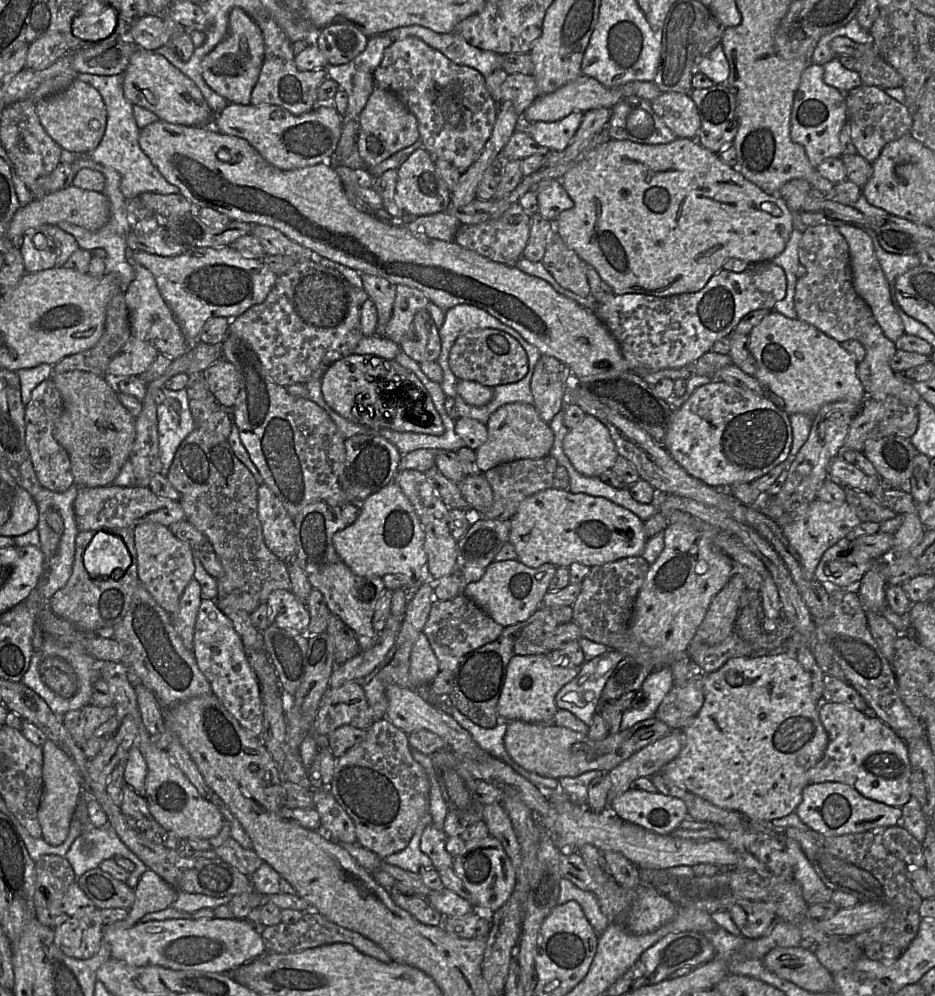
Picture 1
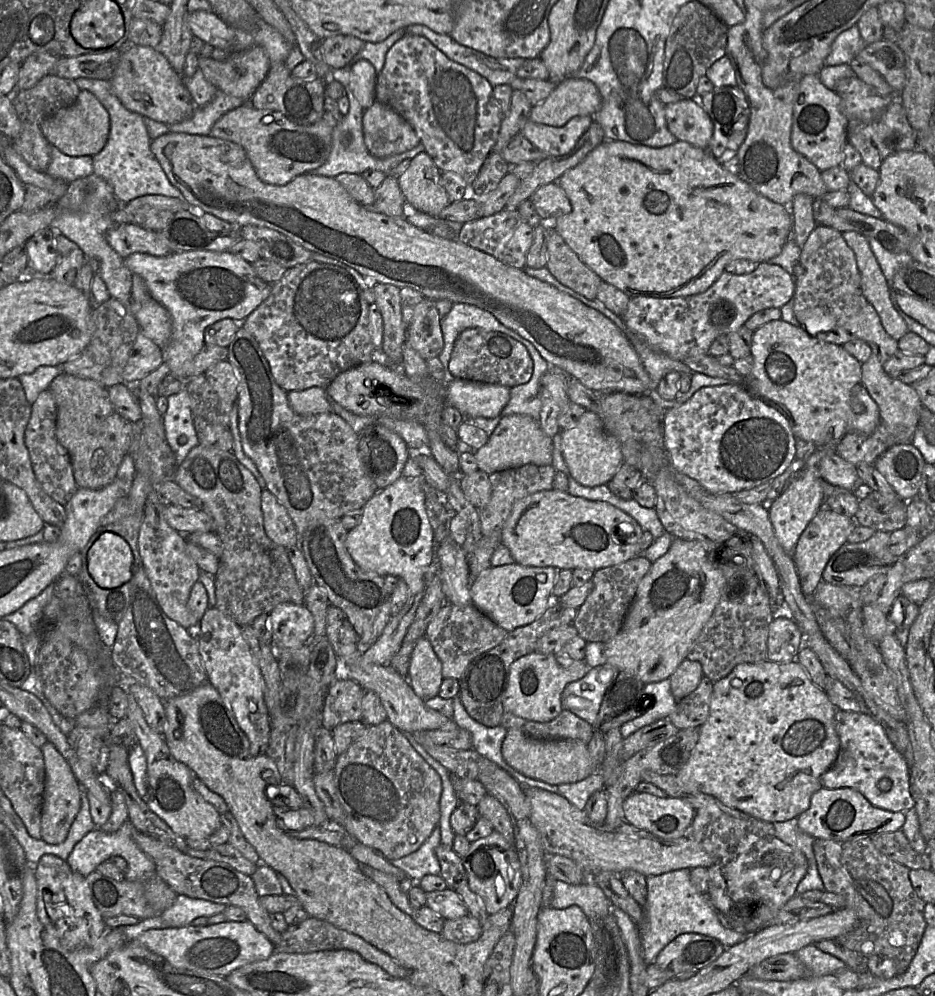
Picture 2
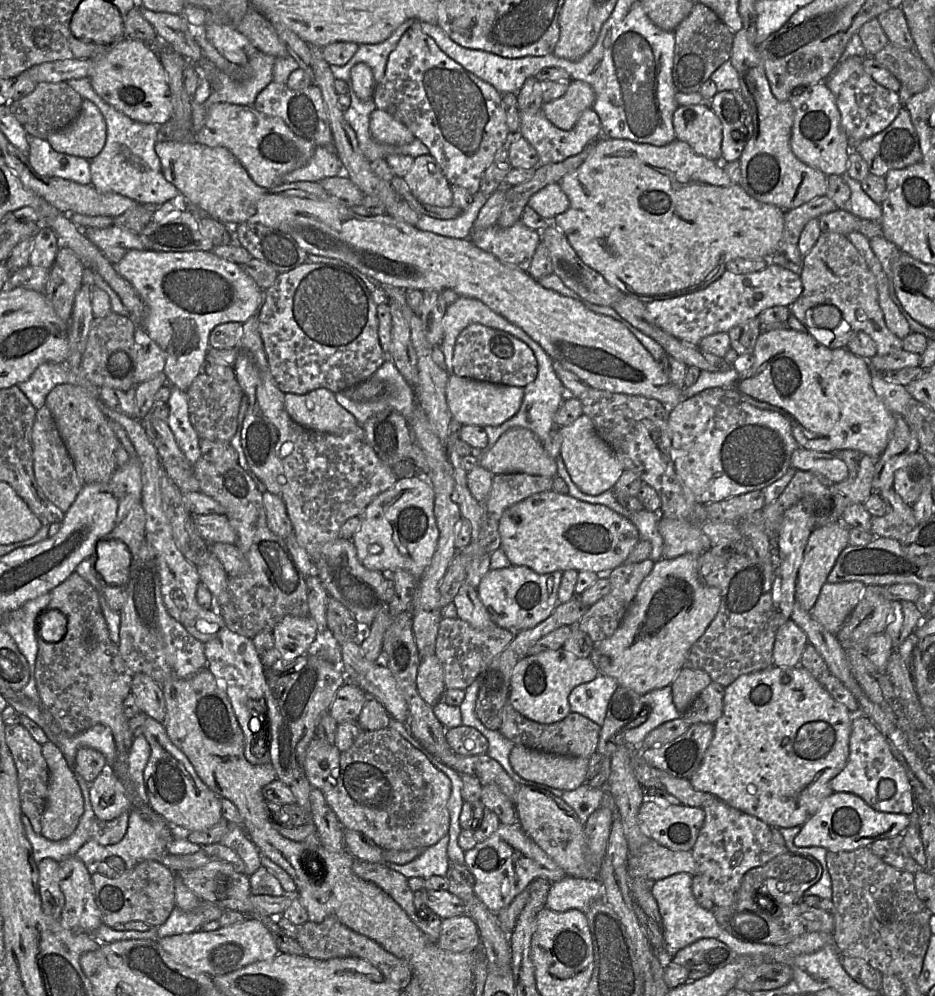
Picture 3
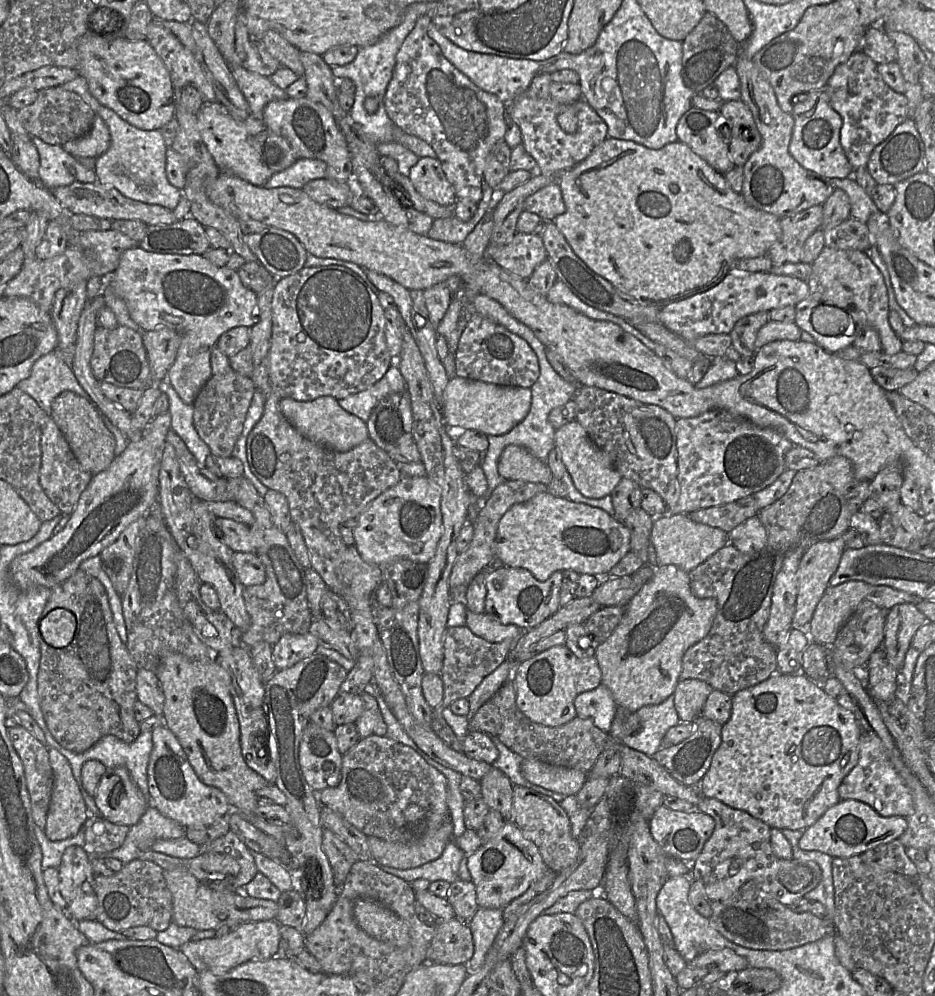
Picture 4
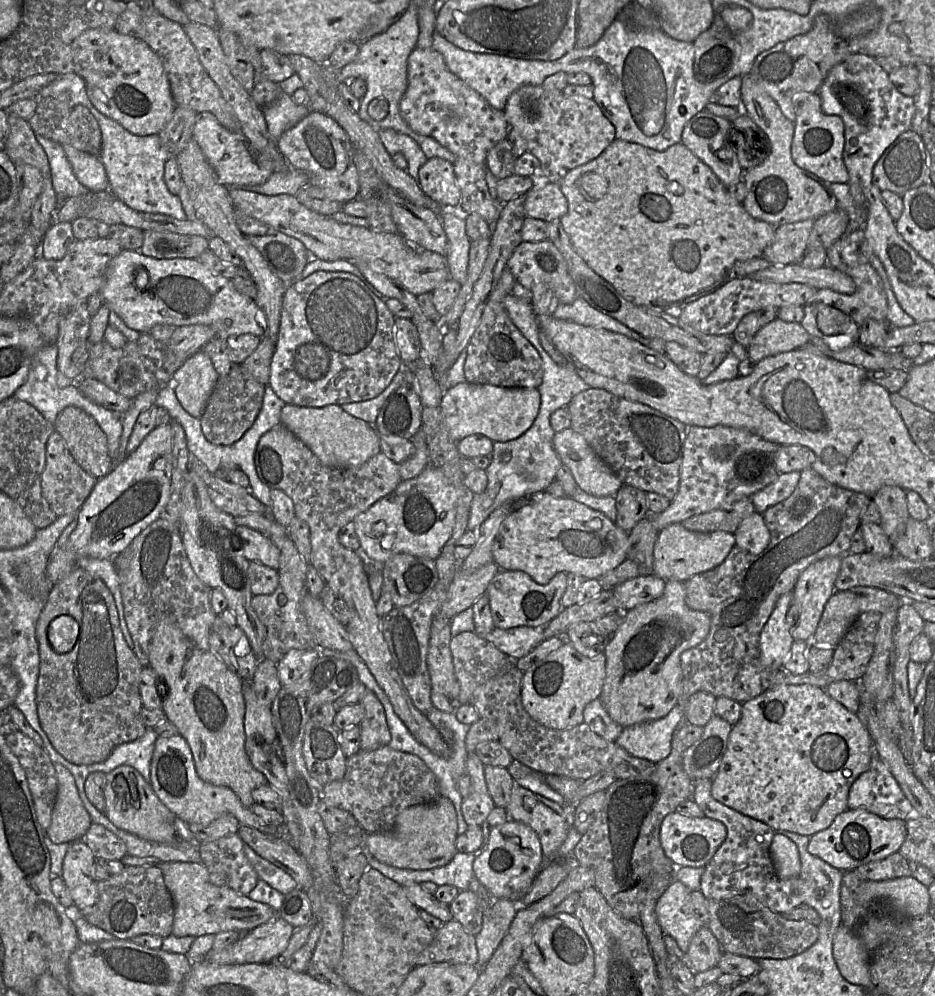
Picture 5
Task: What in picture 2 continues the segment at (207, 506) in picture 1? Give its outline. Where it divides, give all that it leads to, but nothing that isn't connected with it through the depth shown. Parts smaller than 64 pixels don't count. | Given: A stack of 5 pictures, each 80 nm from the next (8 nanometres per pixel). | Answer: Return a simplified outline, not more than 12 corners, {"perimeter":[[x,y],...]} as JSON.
{"perimeter":[[196,445],[171,477],[222,544],[216,608],[239,627],[305,605],[262,489],[233,452]]}

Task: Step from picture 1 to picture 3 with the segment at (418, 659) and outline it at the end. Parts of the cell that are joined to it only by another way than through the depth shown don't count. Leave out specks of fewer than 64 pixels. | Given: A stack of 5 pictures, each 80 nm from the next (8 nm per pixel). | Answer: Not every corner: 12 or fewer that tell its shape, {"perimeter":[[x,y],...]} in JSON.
{"perimeter":[[436,654],[421,658],[416,685],[433,707],[446,690]]}

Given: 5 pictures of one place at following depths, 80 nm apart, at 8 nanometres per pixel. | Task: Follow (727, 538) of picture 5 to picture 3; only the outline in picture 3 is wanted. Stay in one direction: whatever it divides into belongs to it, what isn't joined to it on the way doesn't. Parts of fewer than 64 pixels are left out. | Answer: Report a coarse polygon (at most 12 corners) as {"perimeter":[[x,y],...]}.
{"perimeter":[[660,516],[662,558],[699,556],[709,537],[687,520]]}

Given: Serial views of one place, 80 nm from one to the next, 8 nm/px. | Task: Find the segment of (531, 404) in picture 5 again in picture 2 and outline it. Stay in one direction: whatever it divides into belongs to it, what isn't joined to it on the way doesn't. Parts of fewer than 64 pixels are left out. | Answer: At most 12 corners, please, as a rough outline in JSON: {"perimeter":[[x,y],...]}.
{"perimeter":[[455,378],[447,404],[469,419],[494,418],[510,388]]}

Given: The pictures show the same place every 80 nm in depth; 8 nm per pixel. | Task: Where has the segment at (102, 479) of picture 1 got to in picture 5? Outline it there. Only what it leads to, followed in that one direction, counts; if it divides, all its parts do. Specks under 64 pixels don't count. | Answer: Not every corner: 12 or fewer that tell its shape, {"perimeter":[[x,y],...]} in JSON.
{"perimeter":[[65,407],[54,428],[96,479],[113,467],[96,420]]}

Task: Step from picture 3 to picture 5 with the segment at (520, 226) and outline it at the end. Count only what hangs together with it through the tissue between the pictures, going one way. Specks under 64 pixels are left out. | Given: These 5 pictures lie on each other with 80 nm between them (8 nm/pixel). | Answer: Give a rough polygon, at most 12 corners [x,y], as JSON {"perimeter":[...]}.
{"perimeter":[[549,240],[522,241],[506,267],[516,292],[549,286],[559,304],[579,297],[563,255]]}

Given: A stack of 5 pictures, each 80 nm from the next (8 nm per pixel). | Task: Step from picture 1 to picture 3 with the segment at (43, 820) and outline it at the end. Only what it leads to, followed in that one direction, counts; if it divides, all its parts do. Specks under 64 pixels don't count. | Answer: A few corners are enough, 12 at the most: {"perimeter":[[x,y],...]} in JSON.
{"perimeter":[[60,749],[42,755],[49,781],[41,835],[71,836],[84,812],[76,776]]}

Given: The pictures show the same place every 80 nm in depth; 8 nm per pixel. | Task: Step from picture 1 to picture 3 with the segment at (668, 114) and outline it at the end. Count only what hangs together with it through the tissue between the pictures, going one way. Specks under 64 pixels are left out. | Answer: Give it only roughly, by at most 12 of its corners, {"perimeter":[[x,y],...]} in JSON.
{"perimeter":[[708,105],[673,114],[678,140],[720,162],[722,125]]}

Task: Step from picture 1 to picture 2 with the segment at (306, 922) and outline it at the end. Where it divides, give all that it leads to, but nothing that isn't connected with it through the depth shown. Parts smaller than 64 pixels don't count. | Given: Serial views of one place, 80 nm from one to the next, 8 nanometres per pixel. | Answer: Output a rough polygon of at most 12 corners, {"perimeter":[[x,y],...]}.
{"perimeter":[[311,916],[289,925],[275,953],[352,950],[395,978],[409,970],[358,935]]}

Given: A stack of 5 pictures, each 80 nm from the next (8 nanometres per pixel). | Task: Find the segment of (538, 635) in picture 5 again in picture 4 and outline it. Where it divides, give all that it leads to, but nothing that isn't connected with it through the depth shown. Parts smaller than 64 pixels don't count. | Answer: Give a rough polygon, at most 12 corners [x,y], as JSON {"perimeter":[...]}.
{"perimeter":[[467,610],[466,625],[488,642],[518,639],[523,630]]}

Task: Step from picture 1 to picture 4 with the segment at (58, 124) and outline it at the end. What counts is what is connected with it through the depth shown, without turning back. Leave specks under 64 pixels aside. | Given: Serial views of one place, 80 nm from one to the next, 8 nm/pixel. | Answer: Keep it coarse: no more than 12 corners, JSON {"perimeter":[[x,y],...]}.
{"perimeter":[[95,115],[91,130],[61,147],[76,158],[98,158],[110,145]]}

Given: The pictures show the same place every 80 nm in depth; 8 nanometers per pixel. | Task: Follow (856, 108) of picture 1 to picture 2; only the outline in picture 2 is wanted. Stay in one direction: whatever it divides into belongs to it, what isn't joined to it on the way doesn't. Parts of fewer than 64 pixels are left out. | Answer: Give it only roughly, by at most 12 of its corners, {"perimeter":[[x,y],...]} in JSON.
{"perimeter":[[902,103],[871,123],[849,120],[848,142],[878,171],[890,155],[916,150]]}

